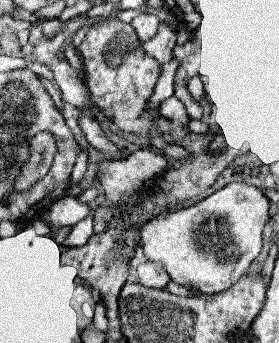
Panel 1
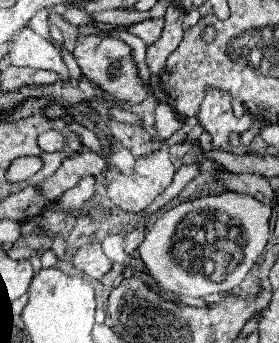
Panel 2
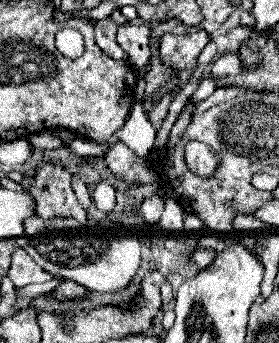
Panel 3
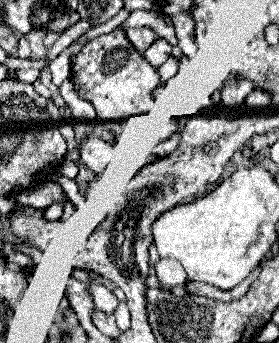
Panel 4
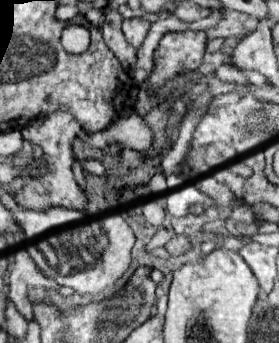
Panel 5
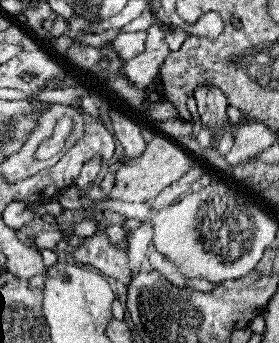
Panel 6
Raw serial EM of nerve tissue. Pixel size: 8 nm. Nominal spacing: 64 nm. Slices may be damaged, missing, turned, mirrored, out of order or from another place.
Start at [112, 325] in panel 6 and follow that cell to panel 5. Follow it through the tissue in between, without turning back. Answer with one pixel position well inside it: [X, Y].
[148, 337]

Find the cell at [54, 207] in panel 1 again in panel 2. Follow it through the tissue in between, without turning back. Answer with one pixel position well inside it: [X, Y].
[204, 247]

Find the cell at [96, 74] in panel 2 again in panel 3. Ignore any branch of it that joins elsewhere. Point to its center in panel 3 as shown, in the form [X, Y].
[180, 51]

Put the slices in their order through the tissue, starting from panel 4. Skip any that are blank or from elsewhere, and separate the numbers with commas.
4, 1, 6, 2, 5, 3

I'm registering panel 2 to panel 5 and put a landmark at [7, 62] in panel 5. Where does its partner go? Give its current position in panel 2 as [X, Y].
[267, 54]

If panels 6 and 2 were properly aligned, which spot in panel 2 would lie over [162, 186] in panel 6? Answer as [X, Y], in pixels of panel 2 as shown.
[149, 201]

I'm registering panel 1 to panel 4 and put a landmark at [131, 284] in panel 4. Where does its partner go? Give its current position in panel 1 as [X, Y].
[113, 289]

